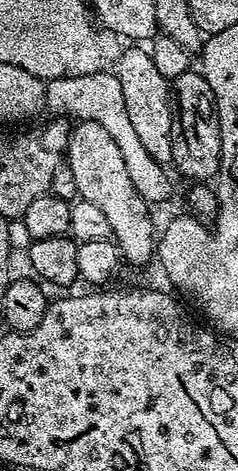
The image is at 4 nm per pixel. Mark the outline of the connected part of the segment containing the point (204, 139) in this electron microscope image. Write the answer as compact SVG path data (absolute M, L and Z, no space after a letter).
M190 69L182 73L182 77L171 80L170 86L174 96L172 121L174 167L190 179L189 181L215 180L220 173L222 133L214 89L210 89L210 81L206 81L206 77L196 69Z

